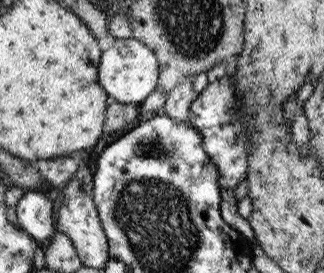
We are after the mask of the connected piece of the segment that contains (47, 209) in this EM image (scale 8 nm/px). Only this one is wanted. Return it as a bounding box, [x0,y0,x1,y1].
[17,191,54,242]

